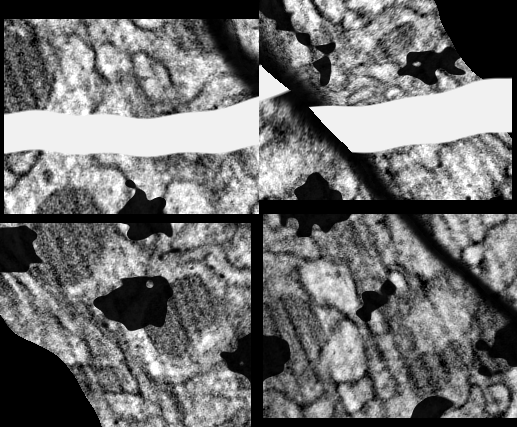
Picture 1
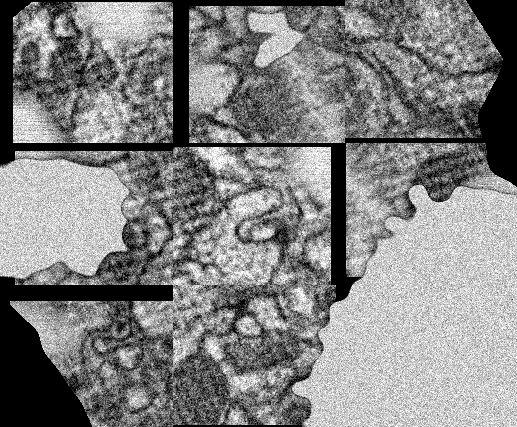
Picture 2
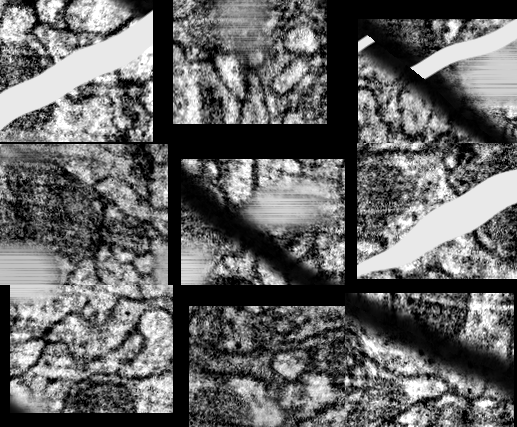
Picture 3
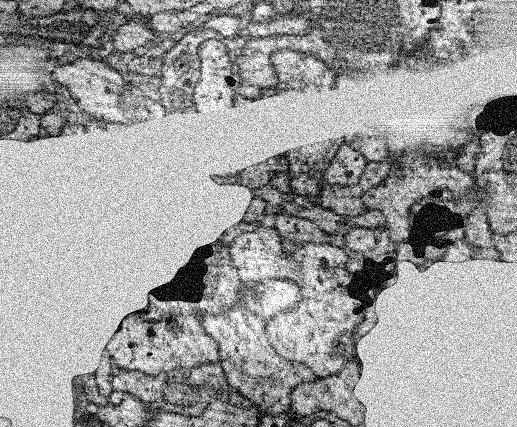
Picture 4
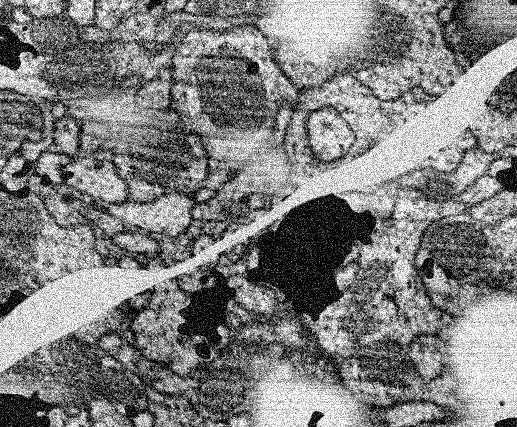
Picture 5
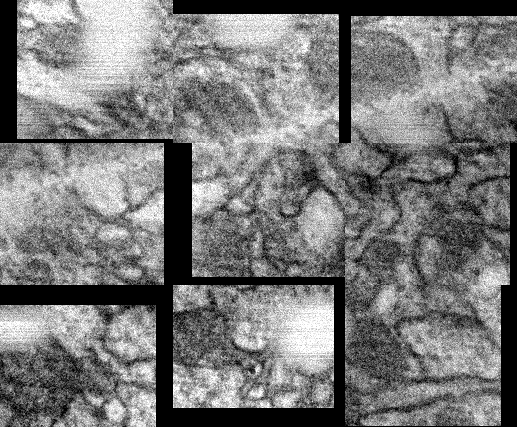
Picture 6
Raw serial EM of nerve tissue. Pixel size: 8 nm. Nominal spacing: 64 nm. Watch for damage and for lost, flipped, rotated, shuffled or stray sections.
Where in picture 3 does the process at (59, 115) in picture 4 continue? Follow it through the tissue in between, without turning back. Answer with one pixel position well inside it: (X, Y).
(50, 9)

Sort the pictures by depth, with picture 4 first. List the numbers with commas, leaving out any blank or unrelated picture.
4, 2, 6, 1, 5, 3

